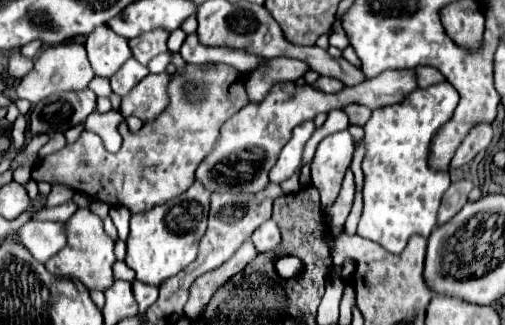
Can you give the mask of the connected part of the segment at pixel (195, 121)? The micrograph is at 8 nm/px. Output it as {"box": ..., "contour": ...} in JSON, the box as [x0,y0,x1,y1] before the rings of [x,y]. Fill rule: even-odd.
{"box":[32,62,250,214],"contour":[[[218,62],[198,66],[186,64],[184,70],[172,74],[166,92],[170,96],[170,104],[162,114],[158,114],[158,118],[146,120],[138,132],[132,132],[126,122],[118,126],[124,142],[116,154],[104,150],[98,134],[84,130],[74,144],[38,160],[32,168],[32,178],[36,182],[48,182],[52,186],[62,184],[72,190],[80,190],[92,200],[106,202],[108,206],[126,206],[130,214],[152,210],[154,206],[180,196],[194,184],[194,172],[218,140],[220,126],[250,100],[246,94],[246,74]],[[182,80],[208,82],[206,100],[190,104],[184,98]]]}

